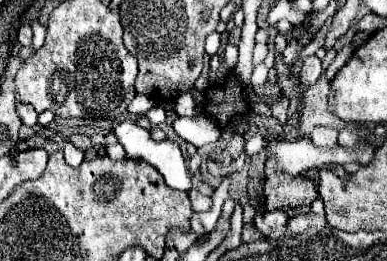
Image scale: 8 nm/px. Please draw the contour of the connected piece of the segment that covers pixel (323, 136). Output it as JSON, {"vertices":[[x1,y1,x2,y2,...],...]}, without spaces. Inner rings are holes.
{"vertices":[[314,127,310,133,310,139,318,147,334,147,336,139,338,139,338,131,332,127]]}

